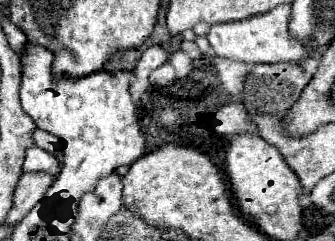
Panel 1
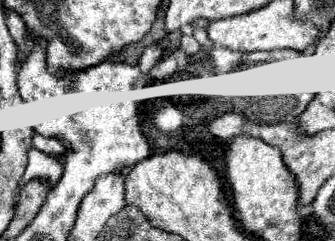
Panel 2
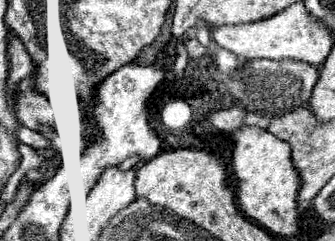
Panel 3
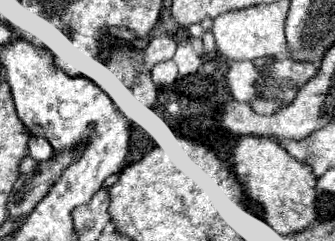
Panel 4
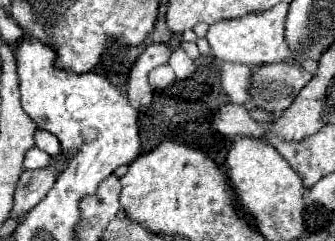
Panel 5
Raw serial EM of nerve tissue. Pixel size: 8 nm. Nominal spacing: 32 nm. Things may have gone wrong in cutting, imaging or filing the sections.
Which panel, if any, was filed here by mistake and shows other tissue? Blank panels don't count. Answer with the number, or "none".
none

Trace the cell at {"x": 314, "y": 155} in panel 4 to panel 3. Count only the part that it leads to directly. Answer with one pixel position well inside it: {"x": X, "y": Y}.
{"x": 320, "y": 150}

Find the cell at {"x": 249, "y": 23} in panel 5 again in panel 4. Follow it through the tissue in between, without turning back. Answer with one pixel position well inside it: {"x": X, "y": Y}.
{"x": 260, "y": 32}

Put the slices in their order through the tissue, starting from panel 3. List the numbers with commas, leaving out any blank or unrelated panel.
3, 2, 1, 5, 4

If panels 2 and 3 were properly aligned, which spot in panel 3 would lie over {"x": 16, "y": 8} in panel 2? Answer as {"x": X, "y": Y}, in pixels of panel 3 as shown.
{"x": 16, "y": 27}

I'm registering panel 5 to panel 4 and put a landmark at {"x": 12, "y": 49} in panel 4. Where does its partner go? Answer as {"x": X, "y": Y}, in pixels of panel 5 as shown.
{"x": 18, "y": 43}

